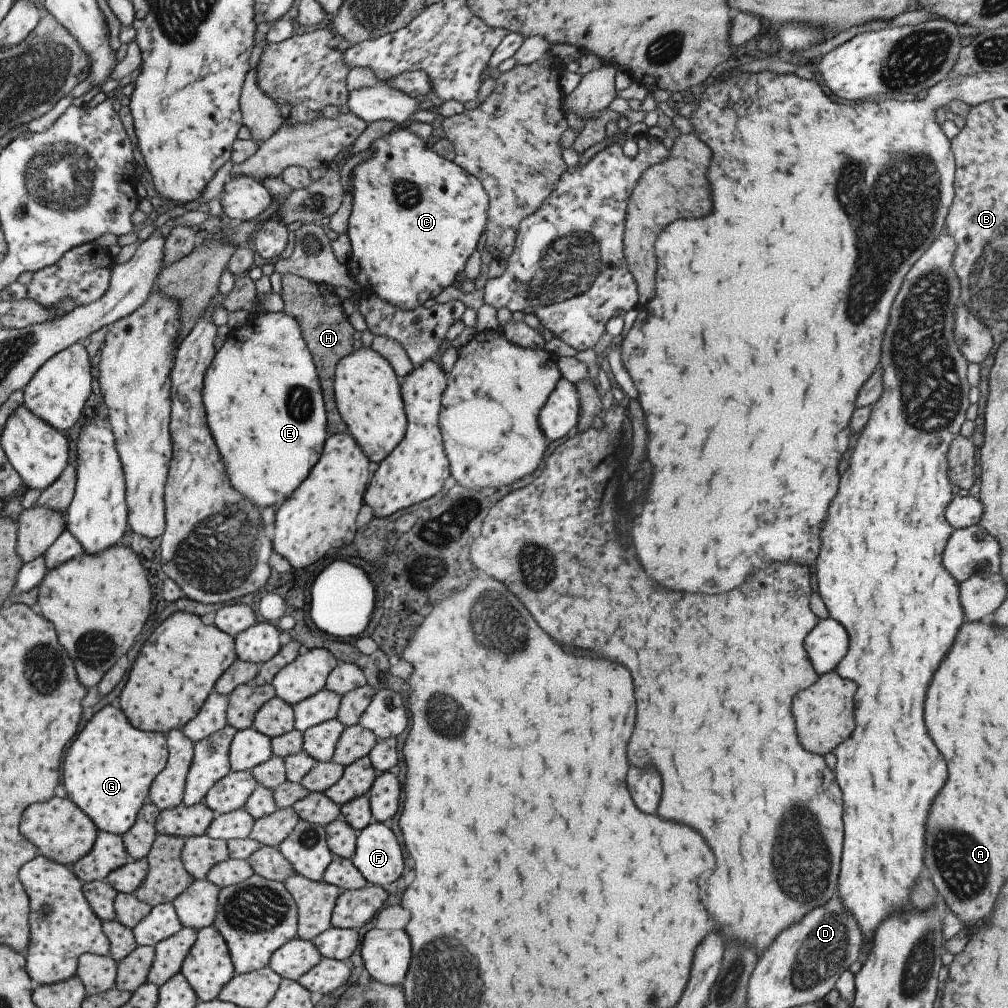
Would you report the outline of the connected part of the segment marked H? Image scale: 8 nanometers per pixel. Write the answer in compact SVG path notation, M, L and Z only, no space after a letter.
M297 275L281 276L280 297L282 298L282 311L293 315L299 323L303 340L309 349L320 384L324 409L327 415L327 434L345 433L346 424L338 415L333 392L334 368L337 361L354 352L353 334L354 328L347 321L341 302L329 292L326 283L314 283Z

